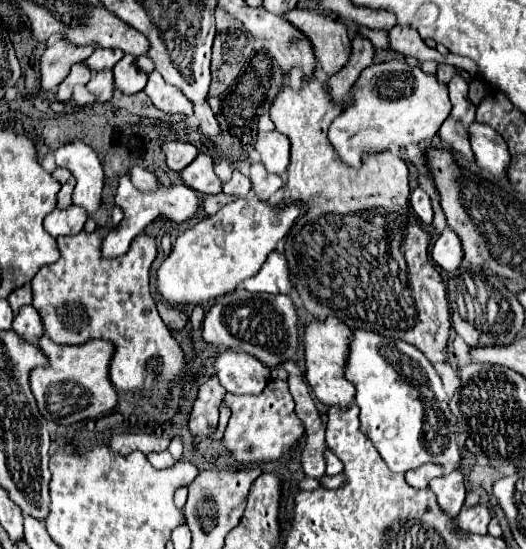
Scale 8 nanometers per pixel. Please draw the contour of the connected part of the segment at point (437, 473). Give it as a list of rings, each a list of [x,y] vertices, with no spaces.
[[[429,463],[429,465],[421,465],[421,467],[413,469],[413,471],[407,471],[405,473],[405,479],[407,479],[407,483],[411,487],[425,489],[425,487],[429,487],[429,481],[431,479],[441,477],[441,475],[443,475],[443,467],[439,467],[435,463]]]

